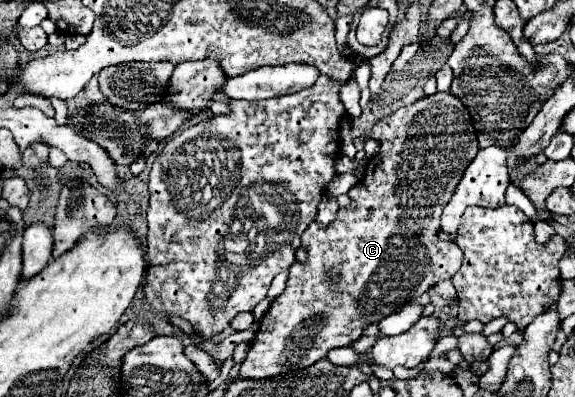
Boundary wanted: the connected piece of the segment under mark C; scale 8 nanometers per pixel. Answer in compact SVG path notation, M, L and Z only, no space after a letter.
M449 92L425 96L381 118L371 128L369 138L381 142L379 152L367 162L363 178L347 192L351 204L341 206L329 226L313 222L303 232L301 244L307 248L309 260L305 264L295 262L289 268L291 274L283 294L271 302L259 322L257 336L241 364L241 378L269 378L311 366L325 358L331 348L349 346L361 338L365 326L377 324L385 316L401 310L413 298L427 292L433 284L449 280L461 268L463 252L457 244L437 238L441 212L451 200L469 160L479 152L477 134L461 100Z

